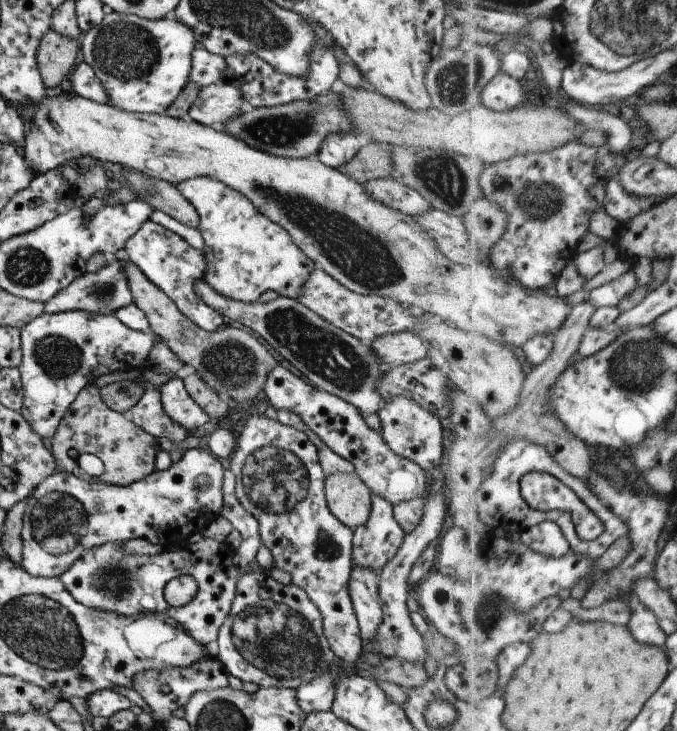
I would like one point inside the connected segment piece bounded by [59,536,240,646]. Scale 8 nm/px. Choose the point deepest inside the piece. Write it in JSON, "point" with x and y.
{"point":[105,577]}

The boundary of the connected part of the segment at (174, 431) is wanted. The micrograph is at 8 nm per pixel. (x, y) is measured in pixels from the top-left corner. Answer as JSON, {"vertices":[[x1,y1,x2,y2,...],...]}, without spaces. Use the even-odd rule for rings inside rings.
{"vertices":[[146,388,142,398,126,414,128,420,136,426,151,434,154,438,168,438,168,440,180,441,186,439,192,432,187,431,164,412,161,403,159,389]]}

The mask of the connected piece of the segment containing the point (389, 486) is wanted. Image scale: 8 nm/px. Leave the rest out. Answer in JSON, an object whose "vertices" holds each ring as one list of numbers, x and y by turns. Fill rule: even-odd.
{"vertices":[[279,364,268,373,263,391,270,405,277,411,284,409,297,414,332,452,351,462,355,466,355,472,372,494,383,496,393,506,426,494,428,474,412,460,392,452,381,432,370,429,361,412,353,404,308,385,302,378,295,376]]}

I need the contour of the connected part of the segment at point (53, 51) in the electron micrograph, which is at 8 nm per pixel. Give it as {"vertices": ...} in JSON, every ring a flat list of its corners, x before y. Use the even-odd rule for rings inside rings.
{"vertices":[[54,30,42,37,37,50,37,65,45,86,58,89,76,64,80,40,68,38]]}

